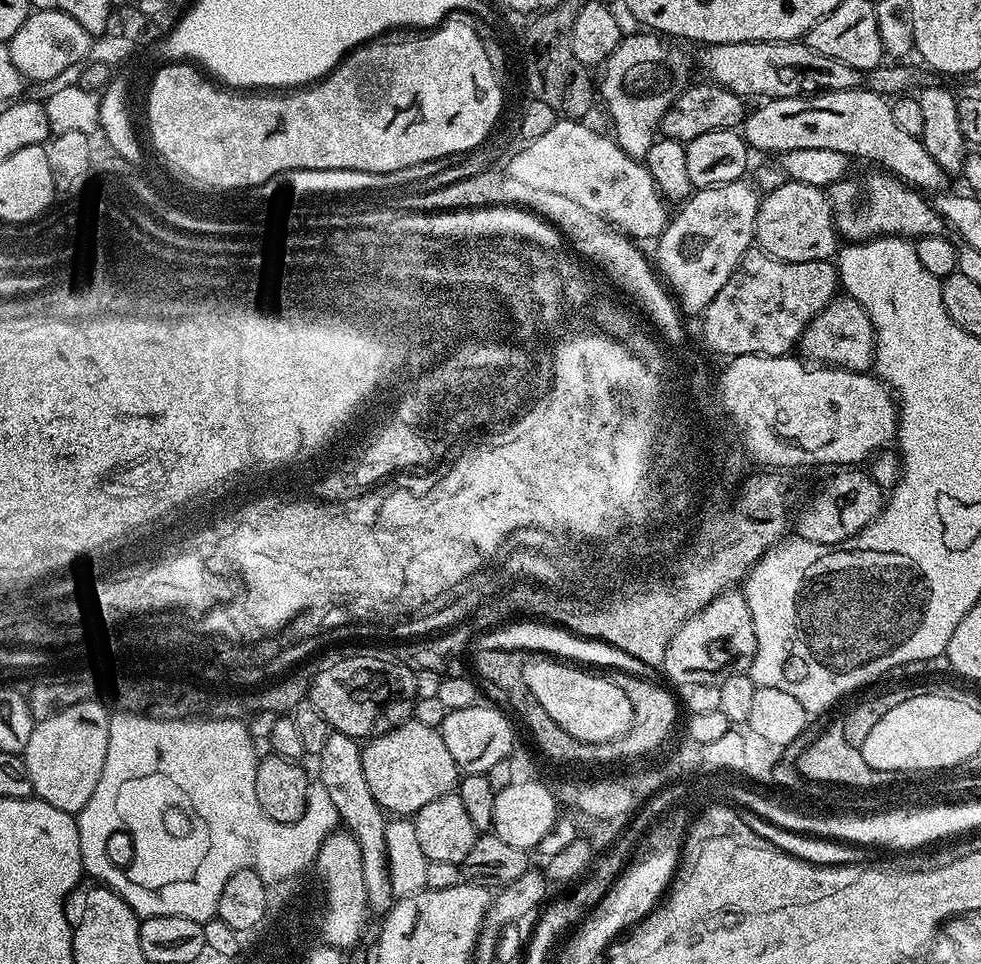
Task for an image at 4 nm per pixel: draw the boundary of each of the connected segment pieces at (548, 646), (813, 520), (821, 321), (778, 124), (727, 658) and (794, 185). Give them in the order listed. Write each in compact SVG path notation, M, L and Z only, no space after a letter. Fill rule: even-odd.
M516 618L509 623L504 623L491 631L485 631L477 635L474 640L477 649L489 648L490 650L510 650L521 654L539 654L544 658L555 658L561 662L571 662L577 666L587 666L592 670L608 670L604 668L613 668L614 671L620 672L624 676L640 676L644 680L651 680L654 676L654 668L647 665L646 662L634 654L628 654L626 650L619 649L618 646L610 645L606 641L596 640L586 636L577 635L567 627L559 628L555 622L545 622L543 619L535 618Z
M840 470L837 476L832 476L816 492L816 497L812 500L812 505L801 514L795 517L794 528L800 532L799 539L818 542L819 544L842 544L849 536L856 536L863 530L870 521L872 521L877 512L882 507L882 491L875 482L872 481L871 475L867 471L856 472L860 470Z
M844 294L832 299L804 327L798 341L798 352L805 361L816 366L839 366L849 368L851 372L868 372L874 364L875 346L876 334L872 331L868 312L855 298Z
M861 86L859 88L851 88L850 90L838 90L837 92L818 92L811 96L777 96L775 98L768 98L763 101L761 108L756 108L747 113L742 125L742 135L744 141L748 143L749 149L760 152L776 152L775 154L783 154L790 150L838 150L838 154L846 154L850 158L856 156L860 160L873 160L873 165L879 166L883 171L893 175L898 180L903 180L905 184L913 186L918 190L923 190L928 194L935 194L941 190L949 187L948 180L950 180L949 173L942 170L942 166L938 166L938 162L934 162L934 158L930 158L928 151L924 149L924 142L919 136L911 136L906 134L906 130L901 130L898 125L894 123L894 114L892 113L892 105L881 93L869 90L867 87Z
M724 591L713 598L704 609L689 617L673 634L666 646L662 672L677 686L695 684L701 678L712 678L715 672L731 666L735 660L751 658L756 653L752 606L746 602L743 591Z
M788 180L767 193L760 201L760 209L756 214L755 243L759 251L785 260L786 262L810 262L811 260L832 260L838 251L838 229L832 222L832 202L828 199L825 189L815 188L797 180Z

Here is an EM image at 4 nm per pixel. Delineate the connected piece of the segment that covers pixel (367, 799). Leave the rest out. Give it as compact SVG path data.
M335 730L329 731L318 753L318 759L320 759L318 782L324 787L326 794L330 794L330 802L334 802L337 817L349 831L353 832L360 843L362 878L366 882L368 911L372 914L376 914L376 912L383 914L394 903L394 896L390 891L388 850L384 846L386 816L380 803L374 798L374 794L370 794L370 785L366 783L366 774L362 770L361 741Z

